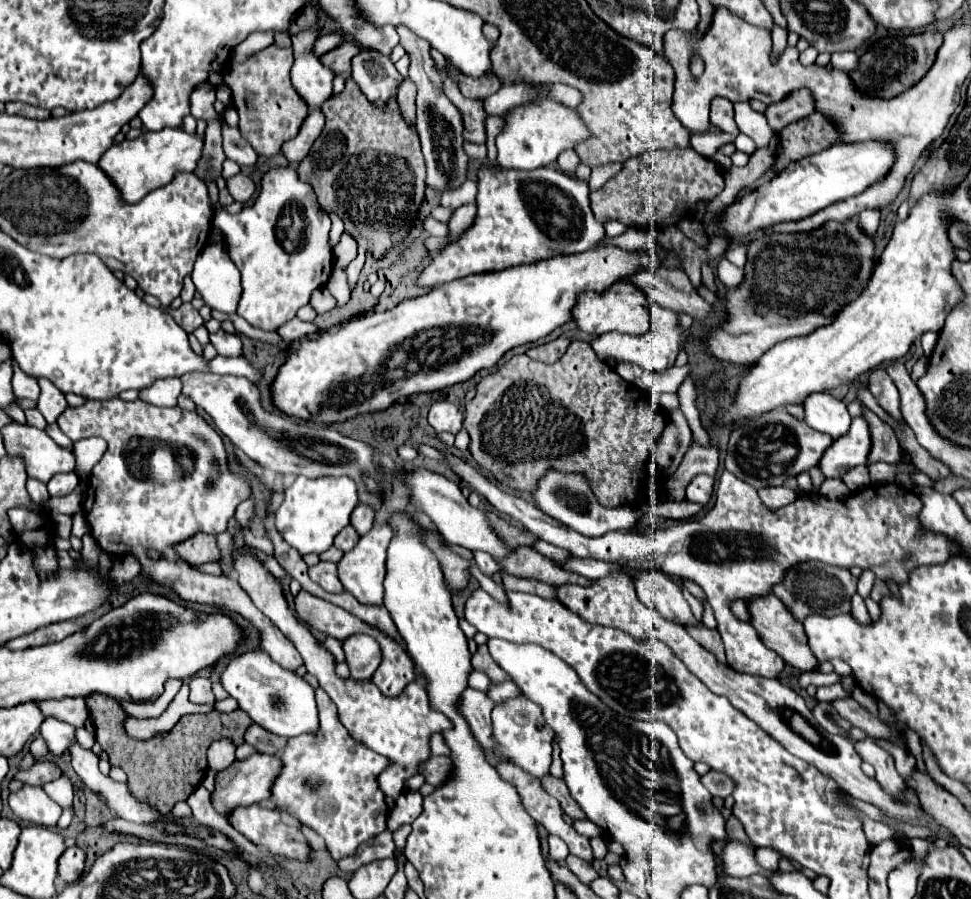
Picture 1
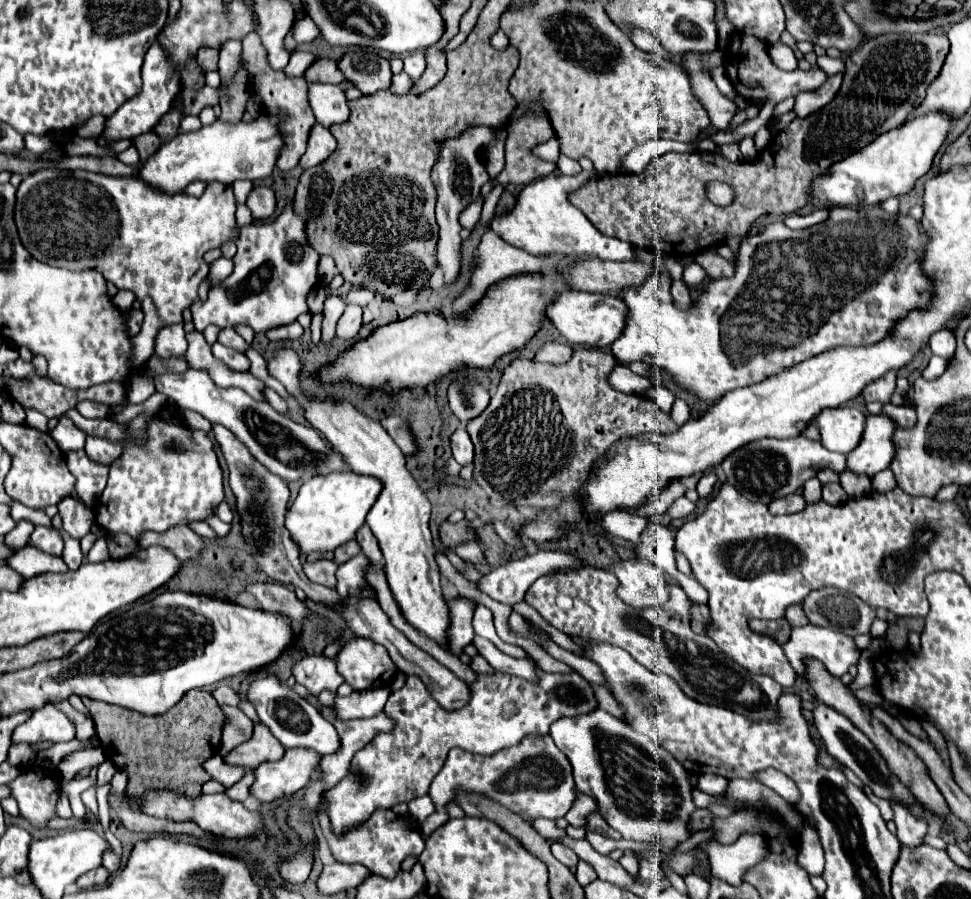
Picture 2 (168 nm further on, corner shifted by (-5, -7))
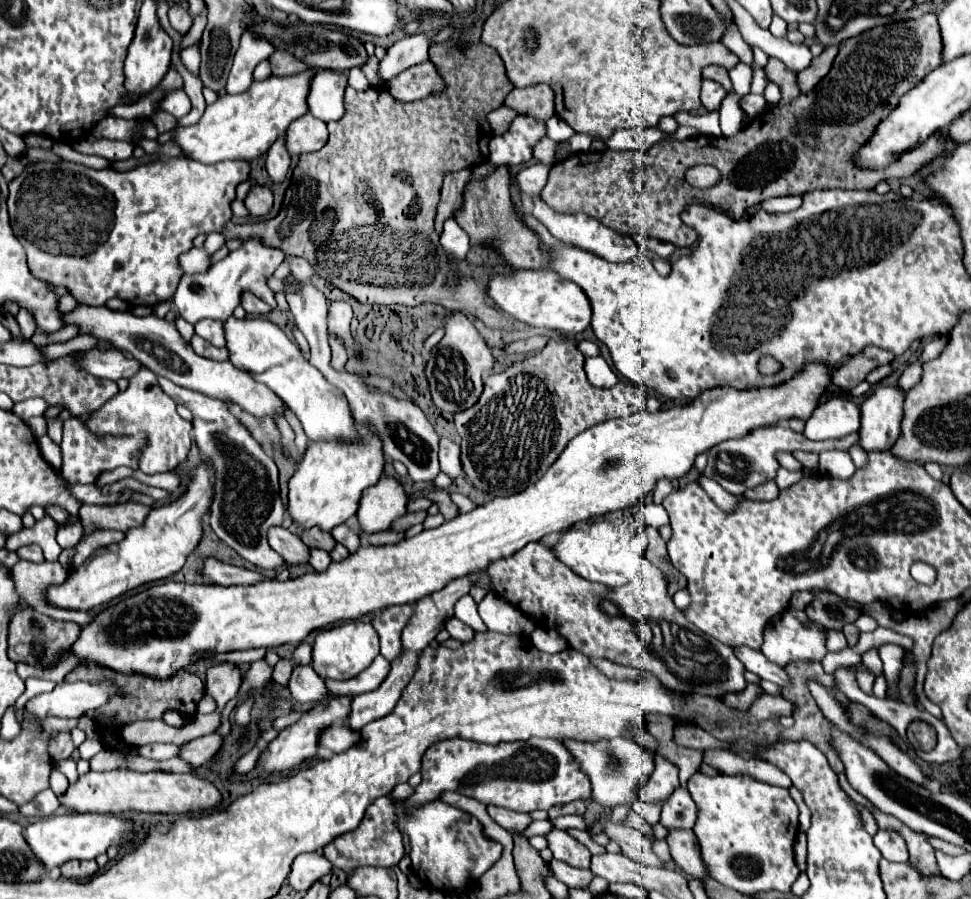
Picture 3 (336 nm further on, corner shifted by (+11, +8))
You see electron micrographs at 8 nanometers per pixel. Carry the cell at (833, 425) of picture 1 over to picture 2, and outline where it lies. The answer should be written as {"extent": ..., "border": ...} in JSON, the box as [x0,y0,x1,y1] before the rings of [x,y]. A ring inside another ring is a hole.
{"extent":[816,406,866,454],"border":[[[842,406],[834,410],[824,410],[816,418],[816,424],[820,428],[824,448],[832,452],[848,454],[862,440],[866,416],[858,408]]]}

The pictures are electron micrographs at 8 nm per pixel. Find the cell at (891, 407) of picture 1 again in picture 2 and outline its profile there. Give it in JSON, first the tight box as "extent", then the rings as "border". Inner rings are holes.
{"extent":[862,370,898,402],"border":[[[898,370],[886,372],[880,380],[874,380],[862,390],[862,398],[866,402],[890,402],[890,396],[894,394],[896,388],[896,378],[898,378]]]}

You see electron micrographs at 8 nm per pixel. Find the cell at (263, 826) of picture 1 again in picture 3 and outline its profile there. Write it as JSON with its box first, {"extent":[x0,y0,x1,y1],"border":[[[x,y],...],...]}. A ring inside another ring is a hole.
{"extent":[58,769,222,815],"border":[[[114,769],[114,771],[88,771],[80,775],[80,779],[68,787],[64,795],[58,797],[64,807],[76,813],[168,813],[168,815],[182,815],[182,813],[202,813],[218,803],[222,803],[220,791],[208,781],[194,775],[178,775],[178,773],[164,773],[164,771],[150,771],[138,773],[130,769]]]}

